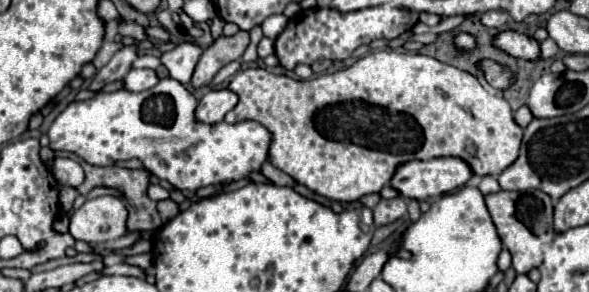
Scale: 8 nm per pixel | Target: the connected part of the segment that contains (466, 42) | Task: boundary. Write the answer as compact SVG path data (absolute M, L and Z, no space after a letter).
M459 32L455 38L453 38L453 44L459 52L473 52L477 48L477 40L473 34L467 34L467 32Z

